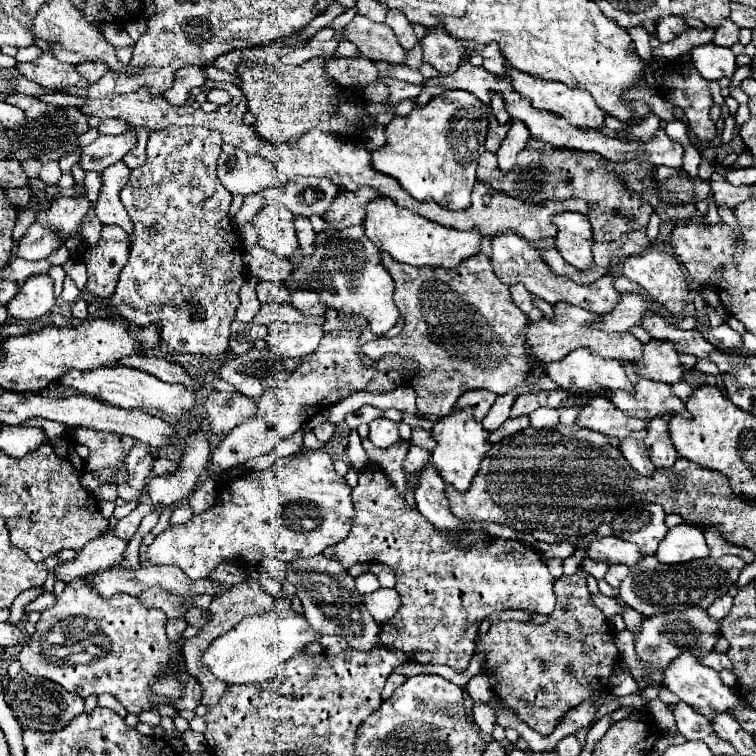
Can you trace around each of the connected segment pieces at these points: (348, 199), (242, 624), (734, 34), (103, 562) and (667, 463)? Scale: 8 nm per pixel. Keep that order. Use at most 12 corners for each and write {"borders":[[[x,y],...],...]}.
{"borders":[[[371,187],[339,191],[321,217],[335,229],[361,225]],[[293,609],[245,617],[217,637],[203,663],[229,685],[273,679],[321,635]],[[731,19],[715,29],[711,43],[731,47],[737,43],[739,27]],[[113,533],[87,543],[55,567],[55,581],[113,567],[127,541]],[[651,419],[645,437],[655,467],[673,467],[679,455],[667,419]]]}

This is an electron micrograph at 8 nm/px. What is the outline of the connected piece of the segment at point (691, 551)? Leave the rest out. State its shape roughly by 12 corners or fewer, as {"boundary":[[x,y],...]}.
{"boundary":[[687,523],[669,529],[661,563],[709,557],[705,535]]}

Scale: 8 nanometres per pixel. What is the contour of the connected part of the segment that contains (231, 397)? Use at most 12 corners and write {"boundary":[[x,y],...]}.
{"boundary":[[211,391],[205,401],[217,437],[257,413],[253,399]]}

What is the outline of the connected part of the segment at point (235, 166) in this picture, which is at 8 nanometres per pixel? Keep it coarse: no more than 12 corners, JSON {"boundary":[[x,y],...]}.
{"boundary":[[223,145],[217,175],[233,195],[285,177],[263,157]]}

